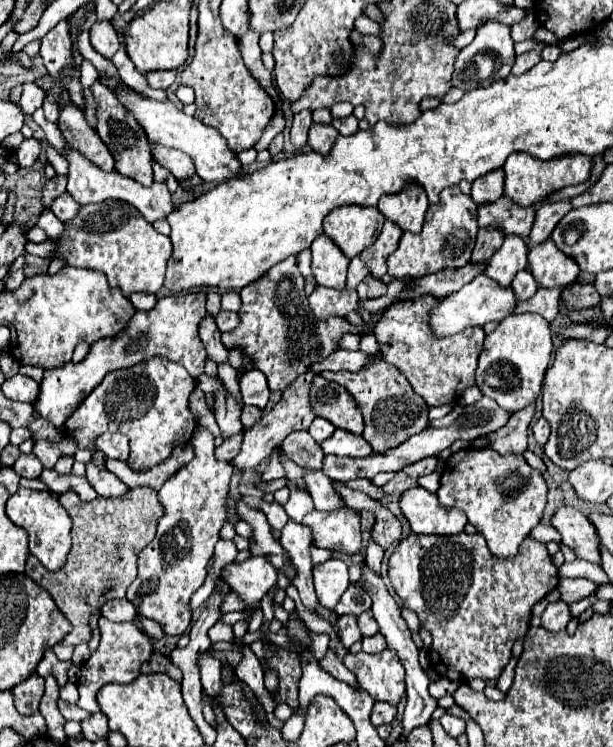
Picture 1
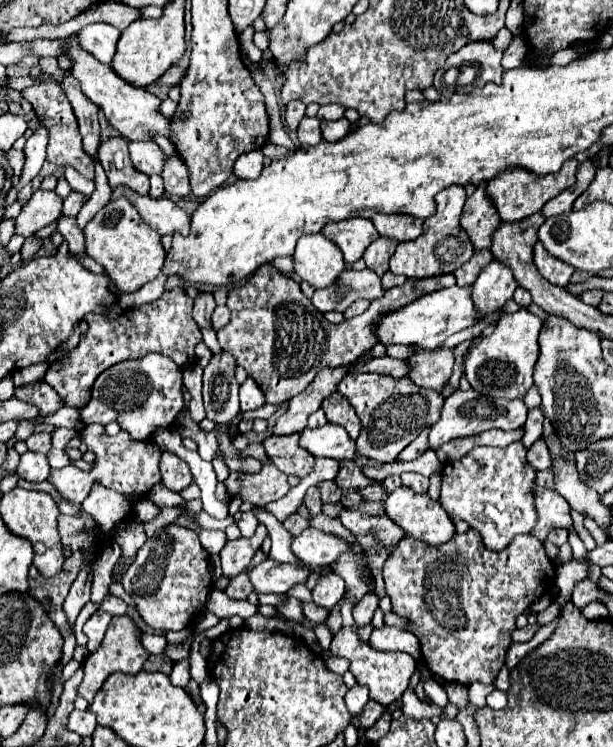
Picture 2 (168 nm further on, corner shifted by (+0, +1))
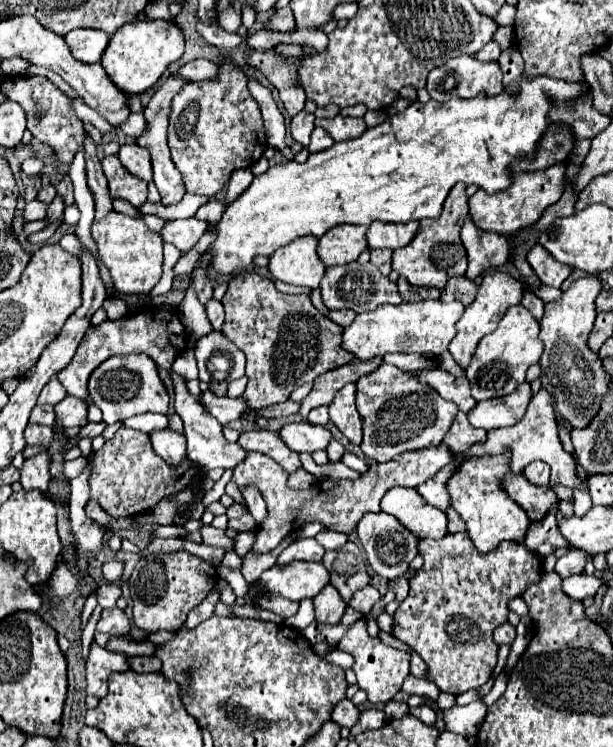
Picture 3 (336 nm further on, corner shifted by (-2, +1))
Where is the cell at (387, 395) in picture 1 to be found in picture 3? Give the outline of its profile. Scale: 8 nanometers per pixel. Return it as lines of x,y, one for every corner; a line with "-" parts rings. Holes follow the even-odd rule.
382,364
376,372
360,378
356,386
356,406
364,422
364,442
360,448
376,462
388,462
396,454
442,442
458,412
458,406
444,400
434,388
392,364

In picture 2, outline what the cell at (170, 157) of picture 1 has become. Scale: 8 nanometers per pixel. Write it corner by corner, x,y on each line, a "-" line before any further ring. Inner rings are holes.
130,142
128,146
134,166
144,174
160,174
166,164
166,152
156,142

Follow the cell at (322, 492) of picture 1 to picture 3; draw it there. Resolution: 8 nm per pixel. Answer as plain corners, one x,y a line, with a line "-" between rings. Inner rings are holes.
378,512
378,514
364,514
364,518
358,522
358,538
360,544
368,556
368,564
374,568
374,572
382,578
398,578
404,576
404,572
408,570
410,562
414,560
414,556
418,554
418,538
406,530
396,518

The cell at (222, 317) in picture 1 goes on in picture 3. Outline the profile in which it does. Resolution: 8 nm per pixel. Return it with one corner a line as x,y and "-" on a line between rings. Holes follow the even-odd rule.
208,300
208,304
206,304
206,314
208,314
208,320
210,320
210,324
212,324
212,328
214,330
220,330
222,328
222,322
224,322
224,306
222,306
222,302
218,302
218,300

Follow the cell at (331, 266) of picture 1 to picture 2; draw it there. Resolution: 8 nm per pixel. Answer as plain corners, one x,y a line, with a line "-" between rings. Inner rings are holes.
310,234
298,240
294,252
294,272
314,288
332,286
346,270
340,248
322,234

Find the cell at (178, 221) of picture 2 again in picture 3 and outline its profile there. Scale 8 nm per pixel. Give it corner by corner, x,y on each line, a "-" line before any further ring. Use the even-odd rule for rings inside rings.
186,218
186,220
172,220
164,226
162,230
162,240
174,244
180,252
188,252
204,234
206,224
196,218

